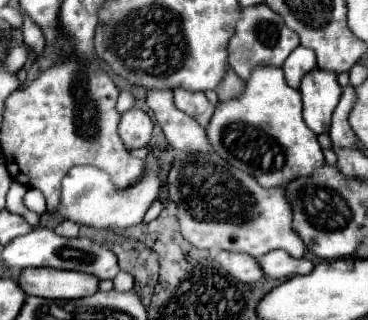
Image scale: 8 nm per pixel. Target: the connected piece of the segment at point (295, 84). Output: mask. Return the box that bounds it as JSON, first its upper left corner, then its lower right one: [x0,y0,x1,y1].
[282,46,316,88]

